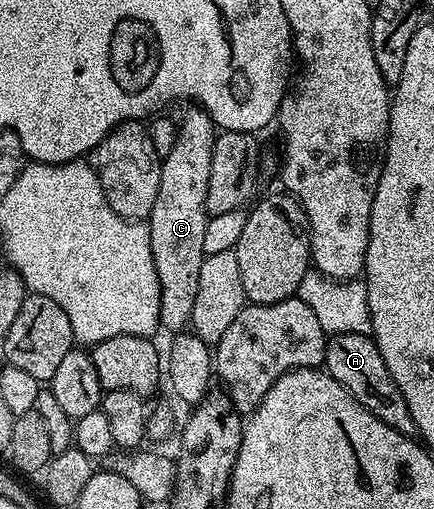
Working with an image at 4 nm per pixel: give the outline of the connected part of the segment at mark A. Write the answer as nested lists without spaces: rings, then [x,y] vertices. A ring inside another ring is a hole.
[[[331,334],[326,339],[326,373],[331,374],[347,392],[352,395],[368,412],[375,414],[384,424],[396,428],[396,432],[407,436],[415,433],[414,421],[408,412],[408,404],[404,396],[400,396],[400,388],[392,380],[392,372],[388,372],[388,364],[384,364],[384,356],[380,356],[380,348],[376,348],[370,334]]]

